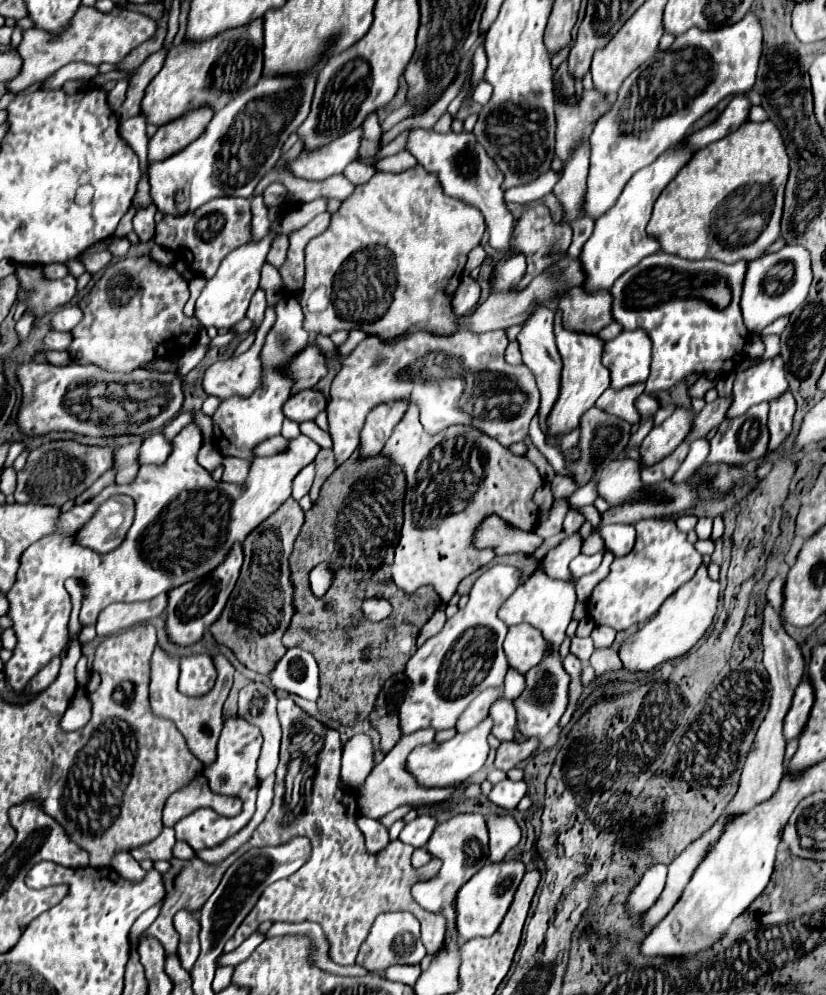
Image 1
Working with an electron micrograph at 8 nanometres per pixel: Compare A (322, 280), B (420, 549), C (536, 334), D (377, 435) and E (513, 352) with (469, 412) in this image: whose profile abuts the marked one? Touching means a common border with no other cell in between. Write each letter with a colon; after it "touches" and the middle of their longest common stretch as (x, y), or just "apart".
A: touches (432, 335)
B: touches (456, 424)
C: touches (536, 383)
D: touches (371, 410)
E: touches (507, 361)

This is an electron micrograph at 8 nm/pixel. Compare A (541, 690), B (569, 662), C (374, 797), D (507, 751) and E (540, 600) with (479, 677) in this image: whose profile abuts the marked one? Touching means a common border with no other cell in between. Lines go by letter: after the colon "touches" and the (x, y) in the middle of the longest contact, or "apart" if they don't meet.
A: apart
B: apart
C: touches (421, 728)
D: apart
E: touches (502, 604)

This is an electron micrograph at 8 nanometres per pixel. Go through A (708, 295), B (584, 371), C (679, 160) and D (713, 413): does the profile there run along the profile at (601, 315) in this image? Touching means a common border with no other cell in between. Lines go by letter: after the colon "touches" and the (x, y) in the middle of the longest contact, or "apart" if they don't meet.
A: touches (612, 304)
B: touches (563, 323)
C: touches (594, 290)
D: apart

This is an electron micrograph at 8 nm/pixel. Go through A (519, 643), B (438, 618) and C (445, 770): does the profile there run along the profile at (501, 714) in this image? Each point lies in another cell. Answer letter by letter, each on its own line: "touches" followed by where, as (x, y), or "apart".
A: apart
B: apart
C: touches (492, 721)

